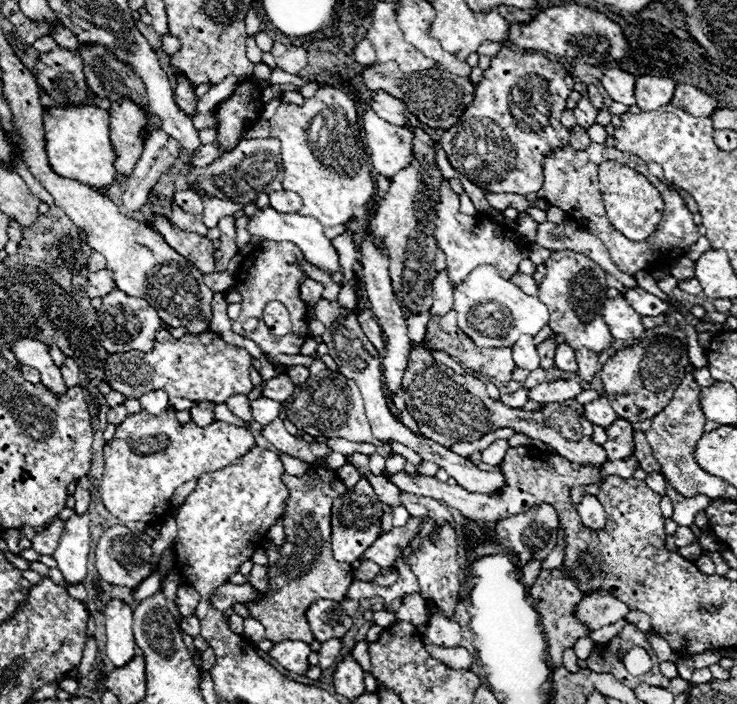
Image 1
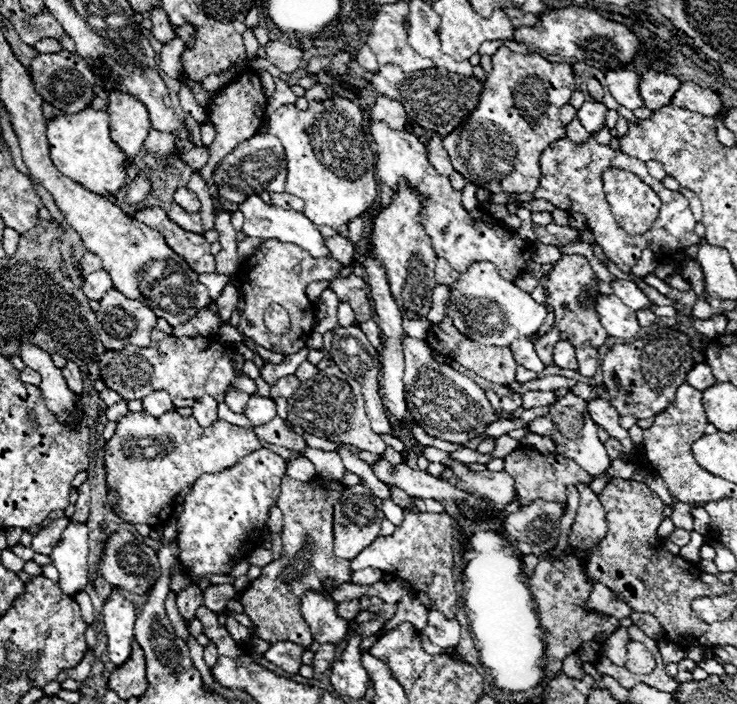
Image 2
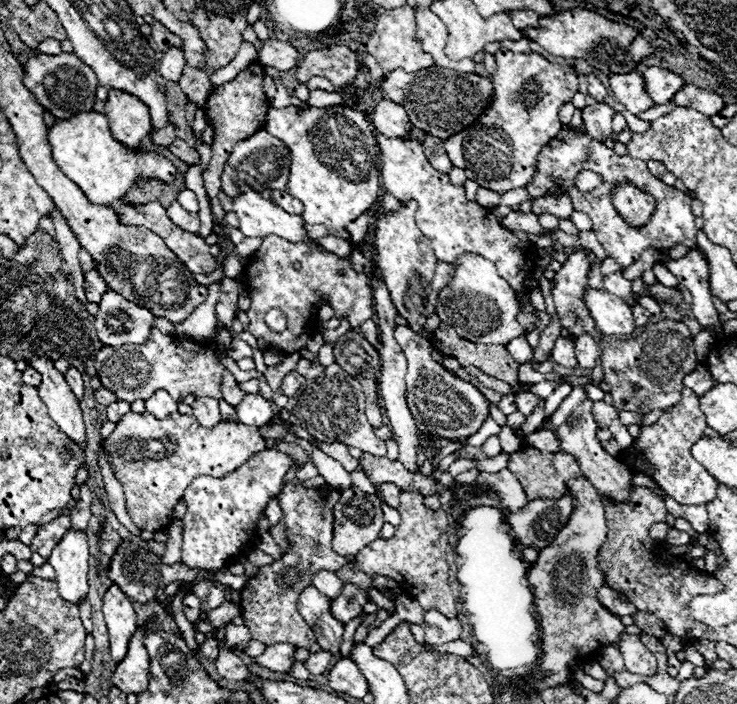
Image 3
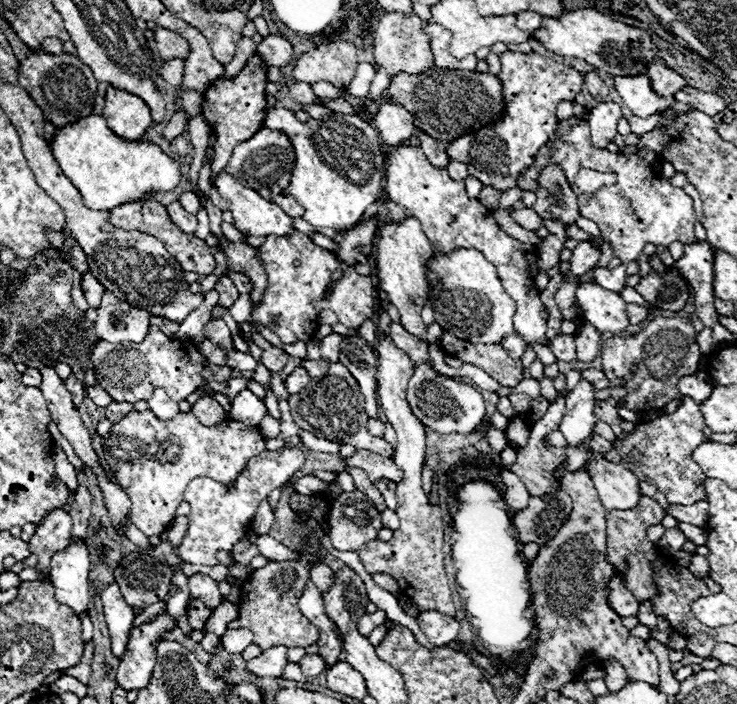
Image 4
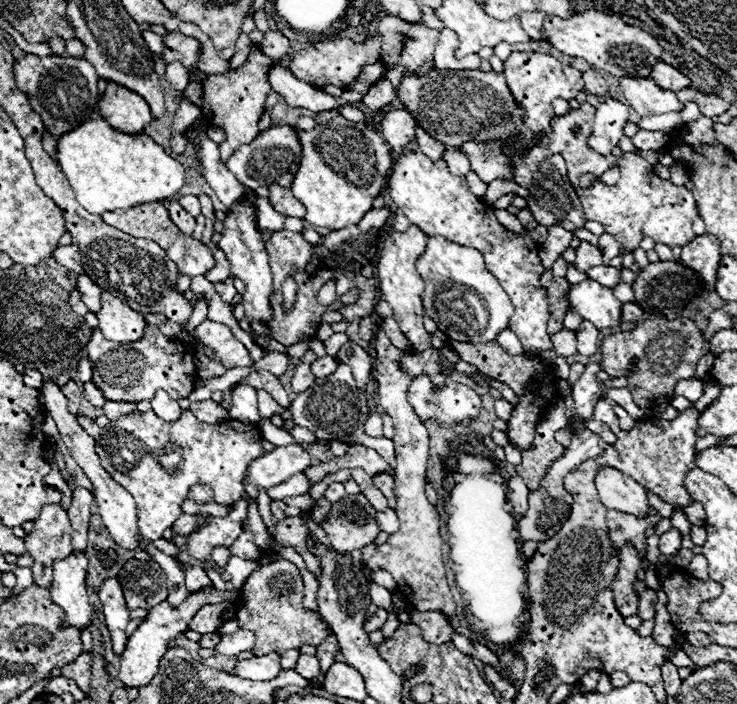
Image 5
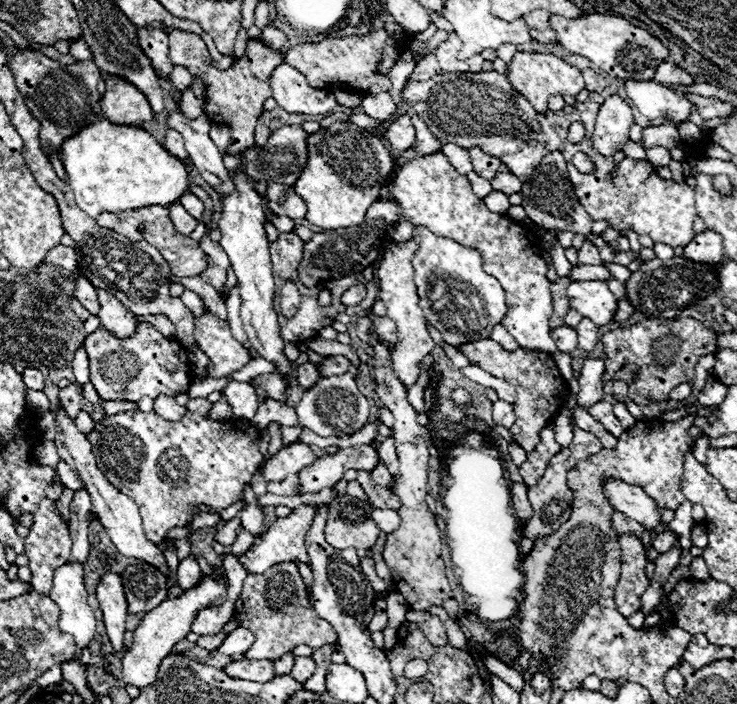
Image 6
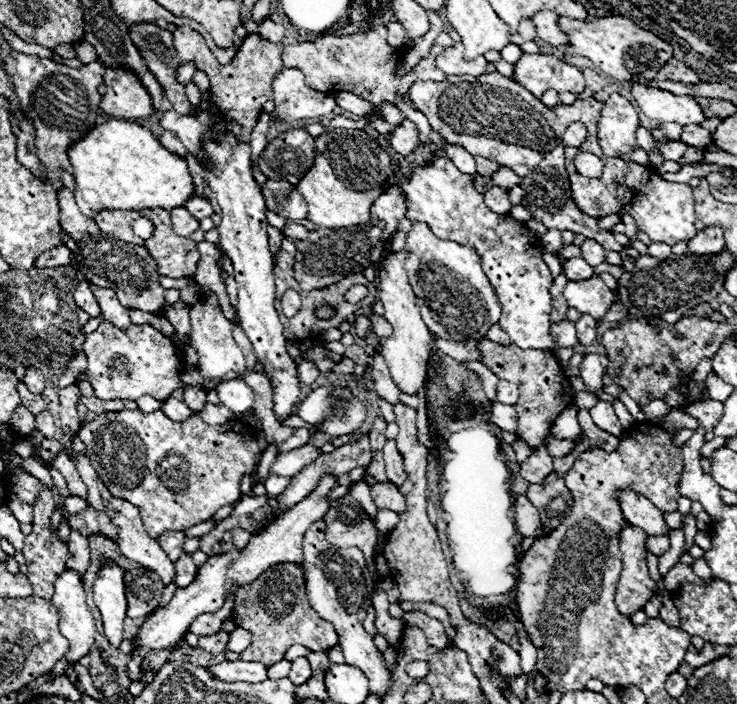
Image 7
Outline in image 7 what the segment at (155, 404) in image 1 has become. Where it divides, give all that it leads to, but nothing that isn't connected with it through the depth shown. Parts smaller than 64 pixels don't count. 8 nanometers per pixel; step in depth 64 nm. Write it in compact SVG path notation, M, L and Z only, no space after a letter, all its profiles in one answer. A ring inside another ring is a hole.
M168 398L168 400L164 400L164 404L160 406L160 410L170 418L170 420L174 420L174 422L182 422L182 420L186 420L190 414L192 414L192 410L184 404L184 402L178 402L176 398Z

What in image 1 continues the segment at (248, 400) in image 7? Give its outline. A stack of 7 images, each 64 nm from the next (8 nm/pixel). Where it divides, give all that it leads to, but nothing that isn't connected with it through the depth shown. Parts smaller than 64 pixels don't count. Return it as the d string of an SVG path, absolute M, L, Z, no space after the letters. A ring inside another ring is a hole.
M258 398L258 400L254 400L254 402L250 404L250 408L252 408L252 414L254 414L254 420L256 420L258 424L266 426L266 424L270 424L270 422L274 422L274 420L278 418L282 404L276 404L276 400Z

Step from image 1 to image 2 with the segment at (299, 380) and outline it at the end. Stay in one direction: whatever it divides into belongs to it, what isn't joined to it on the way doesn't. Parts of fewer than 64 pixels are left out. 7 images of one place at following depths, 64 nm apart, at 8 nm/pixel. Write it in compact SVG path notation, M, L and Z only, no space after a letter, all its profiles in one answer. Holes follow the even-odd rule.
M306 360L306 362L302 362L302 364L296 368L296 372L294 372L294 376L298 376L298 380L300 380L300 382L304 382L304 380L312 378L314 374L316 374L316 366L314 366L314 364L310 364L308 360Z

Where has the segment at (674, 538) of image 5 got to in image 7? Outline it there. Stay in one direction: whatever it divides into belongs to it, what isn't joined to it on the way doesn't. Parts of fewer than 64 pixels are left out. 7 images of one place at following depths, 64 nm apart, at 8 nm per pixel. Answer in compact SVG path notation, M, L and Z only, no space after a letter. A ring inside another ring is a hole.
M648 536L646 538L646 550L654 552L656 556L664 554L670 548L670 538L668 536Z

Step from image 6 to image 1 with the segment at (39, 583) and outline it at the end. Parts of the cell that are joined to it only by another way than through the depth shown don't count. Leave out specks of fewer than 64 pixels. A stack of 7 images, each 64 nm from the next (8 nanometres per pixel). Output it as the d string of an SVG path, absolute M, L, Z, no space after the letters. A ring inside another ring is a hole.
M54 520L46 530L38 532L34 538L32 538L32 548L42 554L42 556L52 556L60 544L60 536L62 536L62 526L64 522L62 520Z

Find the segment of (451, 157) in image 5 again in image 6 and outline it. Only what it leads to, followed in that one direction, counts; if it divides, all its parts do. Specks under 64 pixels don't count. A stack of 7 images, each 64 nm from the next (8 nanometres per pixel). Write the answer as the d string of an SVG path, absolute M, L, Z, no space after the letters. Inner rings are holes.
M444 144L442 146L442 154L448 158L448 162L454 166L454 170L458 174L468 174L472 170L472 164L470 164L470 156L466 150L454 146L454 144Z

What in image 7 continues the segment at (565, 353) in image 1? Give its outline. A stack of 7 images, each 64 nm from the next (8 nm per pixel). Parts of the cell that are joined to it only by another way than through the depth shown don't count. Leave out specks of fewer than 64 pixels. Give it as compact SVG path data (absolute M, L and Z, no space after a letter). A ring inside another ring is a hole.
M564 320L560 324L552 324L552 332L550 334L556 340L556 346L560 346L560 348L574 348L578 344L574 324L568 322L568 320Z

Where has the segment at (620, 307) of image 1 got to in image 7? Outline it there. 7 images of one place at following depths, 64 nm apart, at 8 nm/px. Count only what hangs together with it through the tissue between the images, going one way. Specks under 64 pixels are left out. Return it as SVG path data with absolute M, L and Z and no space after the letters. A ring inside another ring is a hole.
M600 276L568 282L564 288L564 296L572 308L576 308L580 314L590 314L596 322L606 316L616 300L616 296L610 292Z

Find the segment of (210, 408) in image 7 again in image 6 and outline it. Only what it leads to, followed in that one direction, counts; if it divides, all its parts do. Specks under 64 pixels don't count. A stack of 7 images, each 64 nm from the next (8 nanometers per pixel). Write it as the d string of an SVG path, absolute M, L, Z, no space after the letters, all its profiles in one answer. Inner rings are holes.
M222 396L221 400L218 400L214 406L212 406L212 416L210 416L210 420L212 422L218 422L218 420L226 420L226 418L230 418L232 414L230 414L230 406L228 406L228 402L226 402L226 398Z

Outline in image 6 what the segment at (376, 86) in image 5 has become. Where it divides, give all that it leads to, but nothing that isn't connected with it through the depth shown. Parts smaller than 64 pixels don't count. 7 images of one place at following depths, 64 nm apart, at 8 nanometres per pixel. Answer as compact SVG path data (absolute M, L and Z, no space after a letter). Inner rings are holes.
M378 92L362 98L362 108L368 116L378 120L390 120L392 114L396 114L396 104L390 96L390 92Z

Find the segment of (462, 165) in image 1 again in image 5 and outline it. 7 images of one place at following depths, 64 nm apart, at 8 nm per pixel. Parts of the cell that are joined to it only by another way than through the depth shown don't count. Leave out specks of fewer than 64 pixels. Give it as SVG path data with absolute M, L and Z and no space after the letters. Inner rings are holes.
M512 52L508 60L504 60L504 78L506 78L506 84L514 100L526 110L526 116L532 120L532 122L524 120L520 134L512 140L512 148L516 152L534 148L542 140L542 136L550 130L550 120L554 116L552 100L556 98L570 100L570 98L576 98L576 94L584 90L582 72L558 62L556 58L548 54L540 54L540 52ZM488 140L488 142L464 142L458 146L458 152L462 152L470 160L470 170L486 184L490 184L496 178L514 180L512 170L512 156L504 154L500 140Z

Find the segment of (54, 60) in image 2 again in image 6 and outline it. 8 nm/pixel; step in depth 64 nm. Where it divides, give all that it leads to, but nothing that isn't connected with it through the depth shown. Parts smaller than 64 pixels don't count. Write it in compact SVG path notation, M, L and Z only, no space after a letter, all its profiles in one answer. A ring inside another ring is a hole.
M18 52L14 58L10 58L8 64L14 74L16 86L26 100L26 106L30 108L32 116L40 120L40 126L42 126L40 140L44 150L48 144L60 150L60 144L68 136L76 134L86 124L102 118L102 112L98 108L100 94L96 90L98 82L102 80L102 74L98 72L92 60L76 62L76 64L60 64L36 52Z

